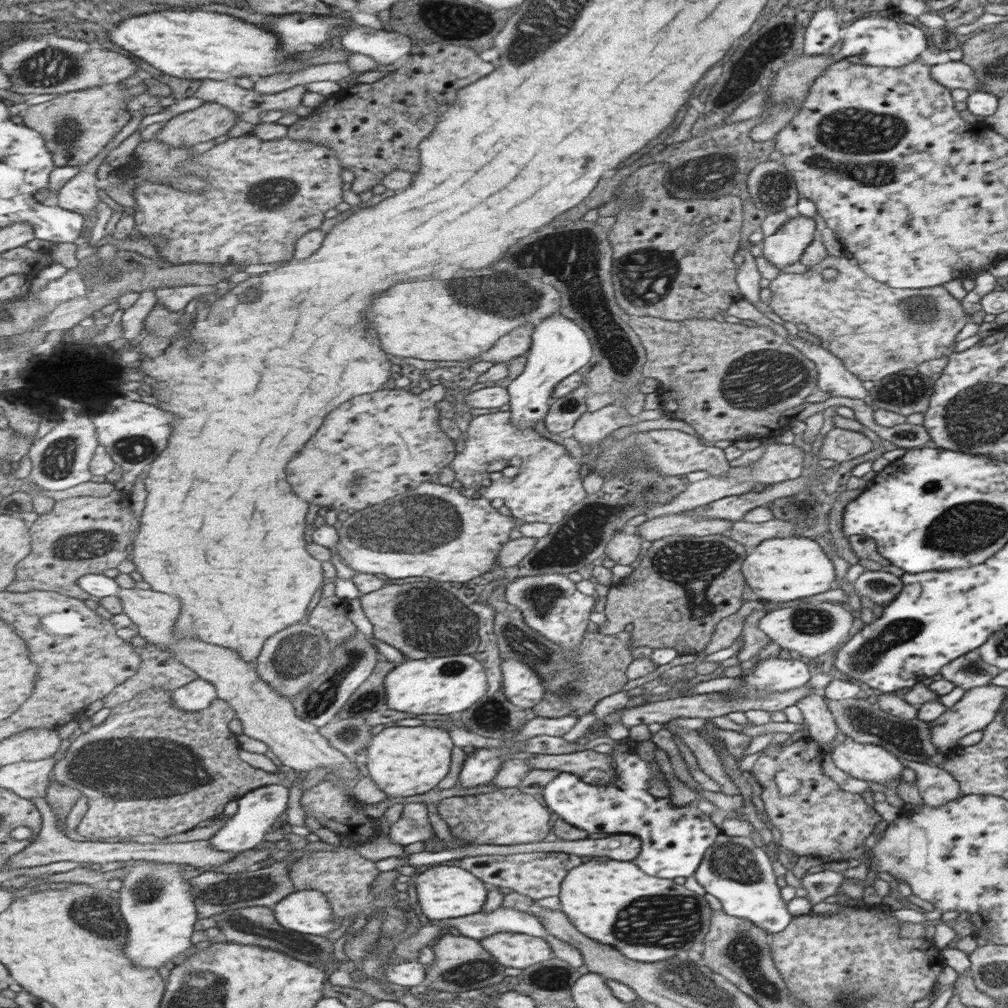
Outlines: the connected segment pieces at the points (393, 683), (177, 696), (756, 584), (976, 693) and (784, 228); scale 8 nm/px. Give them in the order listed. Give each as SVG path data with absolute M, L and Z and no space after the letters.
M471 655L445 656L445 658L425 658L425 660L407 660L402 662L401 666L394 668L385 680L387 688L388 708L398 710L399 712L409 712L422 717L429 717L429 714L457 714L469 710L473 703L479 702L487 682L483 666L471 658Z
M198 677L192 683L175 690L172 697L176 707L189 712L205 710L218 698L217 688L213 685L208 680Z
M771 538L762 541L751 548L741 568L753 599L773 602L783 603L811 594L821 594L829 590L829 584L835 580L835 570L829 558L823 554L820 544L809 538Z
M982 685L965 690L962 698L953 706L946 708L935 720L929 723L932 745L939 748L940 752L946 755L951 749L957 747L956 742L959 738L969 734L969 732L982 731L988 726L994 716L997 715L1005 699L1006 689L999 686Z
M811 217L788 218L770 237L764 237L762 256L781 269L793 264L814 238L814 230L815 222Z

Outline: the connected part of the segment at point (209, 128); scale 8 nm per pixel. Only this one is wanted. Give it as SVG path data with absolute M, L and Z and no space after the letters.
M204 103L171 118L154 138L174 147L190 147L225 136L235 124L237 113L221 103Z

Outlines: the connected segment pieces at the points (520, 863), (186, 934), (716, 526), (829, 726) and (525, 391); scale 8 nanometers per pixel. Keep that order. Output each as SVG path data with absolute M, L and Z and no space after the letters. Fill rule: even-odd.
M553 851L463 857L459 866L473 873L479 881L484 881L487 887L512 891L536 901L547 897L558 897L559 886L565 877L565 872L577 864L581 864L577 856Z
M147 860L129 864L125 869L126 876L119 890L119 907L129 931L129 944L124 950L137 966L163 968L165 964L173 964L173 958L194 946L191 940L200 914L193 899L193 885L183 874L187 865ZM153 944L157 960L153 954Z
M677 513L648 519L631 531L640 540L653 543L665 536L723 535L729 528L732 528L730 520L713 517L704 519L696 514Z
M811 693L800 698L795 706L799 708L803 723L807 725L809 739L815 743L834 743L838 739L839 730L824 699L817 693Z
M558 311L557 316L548 316L534 325L530 347L525 355L526 361L521 374L506 386L509 396L508 412L512 414L513 427L519 431L533 429L536 422L545 419L557 384L589 363L592 355L591 342L579 325Z

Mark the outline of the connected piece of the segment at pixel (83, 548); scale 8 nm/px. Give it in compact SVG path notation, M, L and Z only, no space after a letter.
M119 491L105 498L67 497L56 500L53 510L37 514L29 522L31 554L19 562L17 578L5 591L54 591L74 599L92 598L78 580L82 576L103 574L109 568L117 568L134 550L140 517L133 513L133 500L128 499L128 494Z

